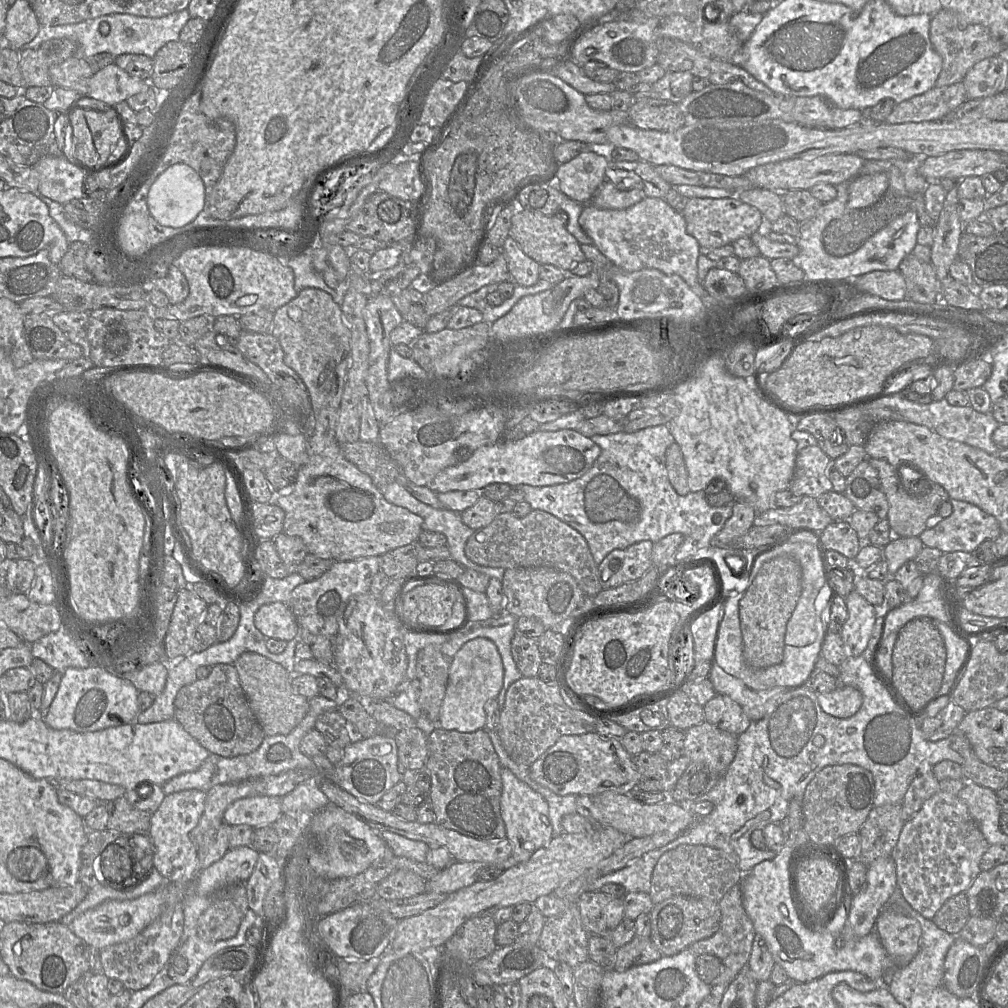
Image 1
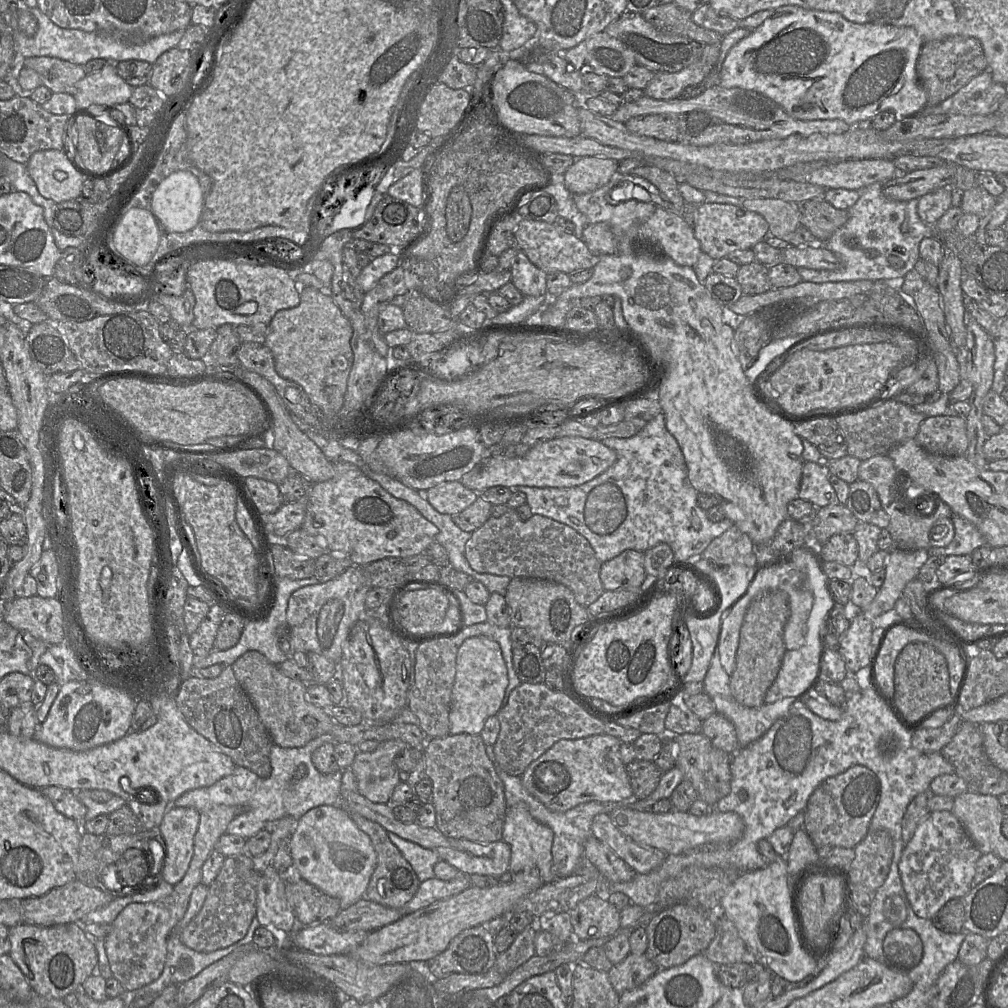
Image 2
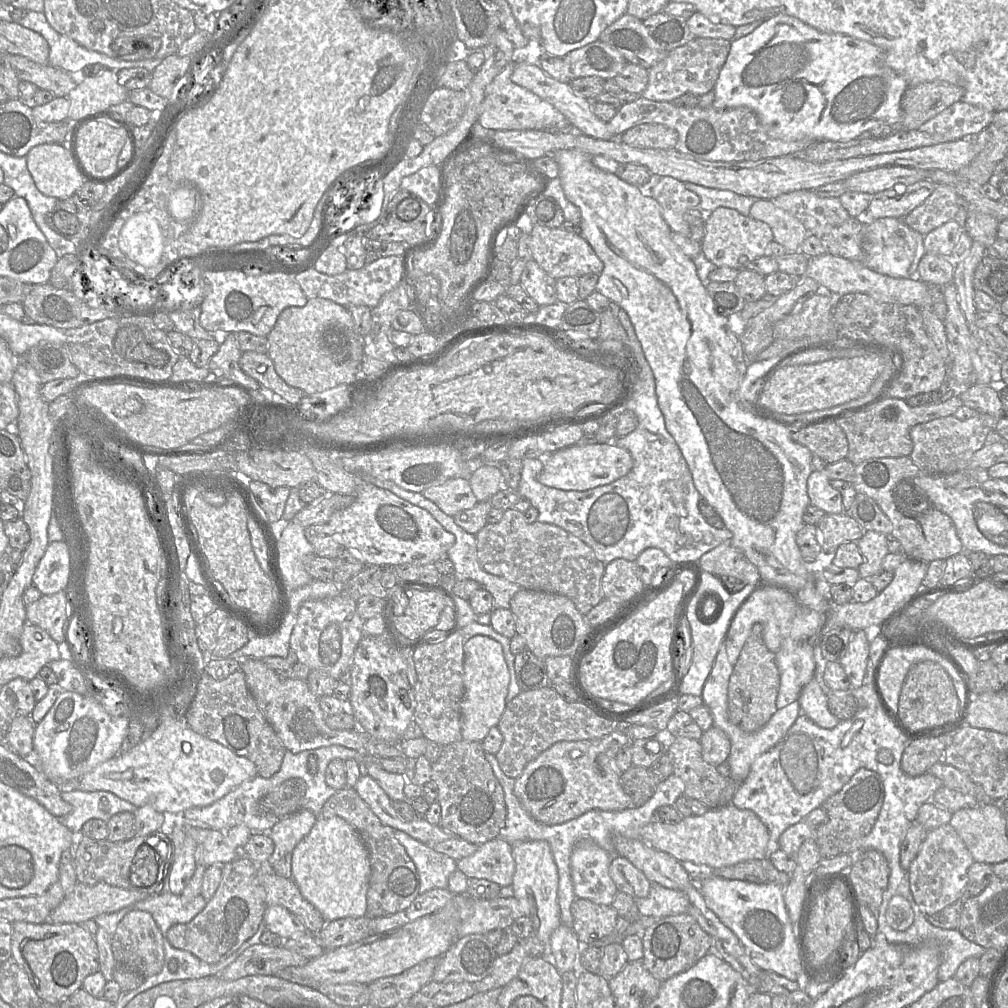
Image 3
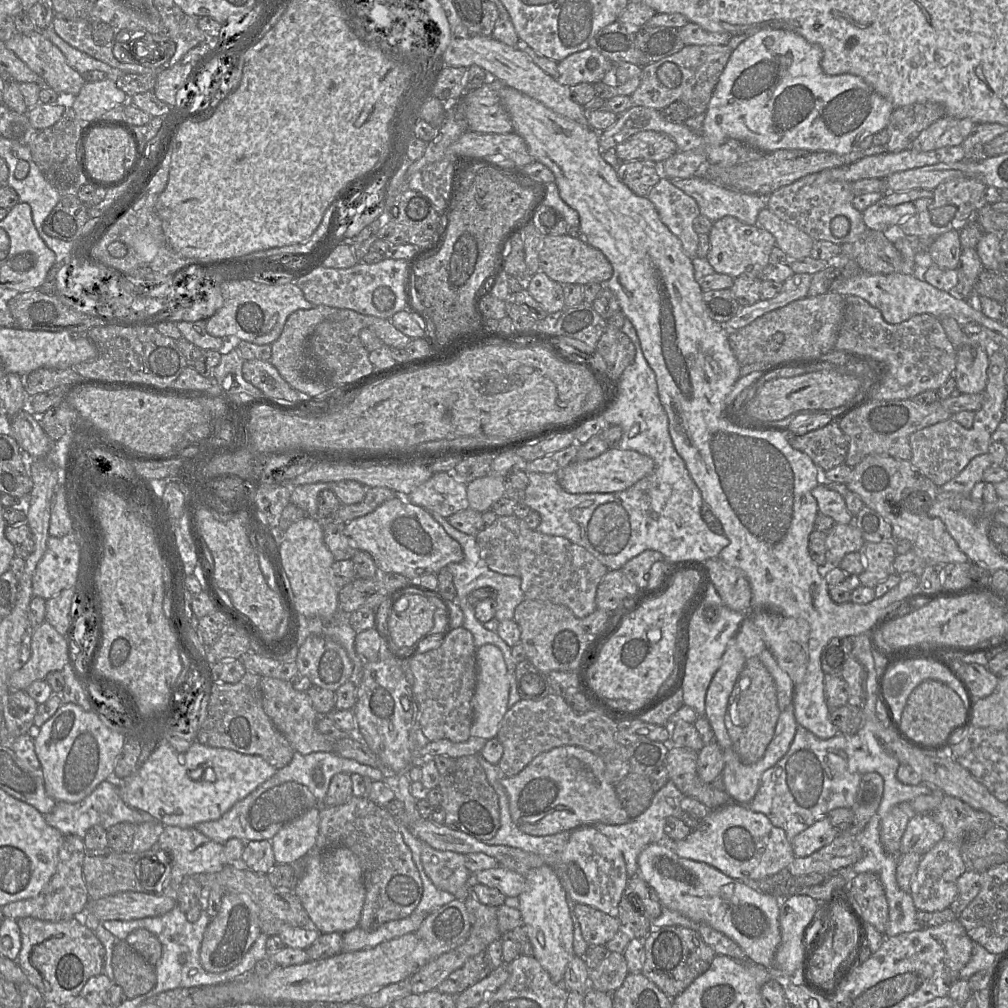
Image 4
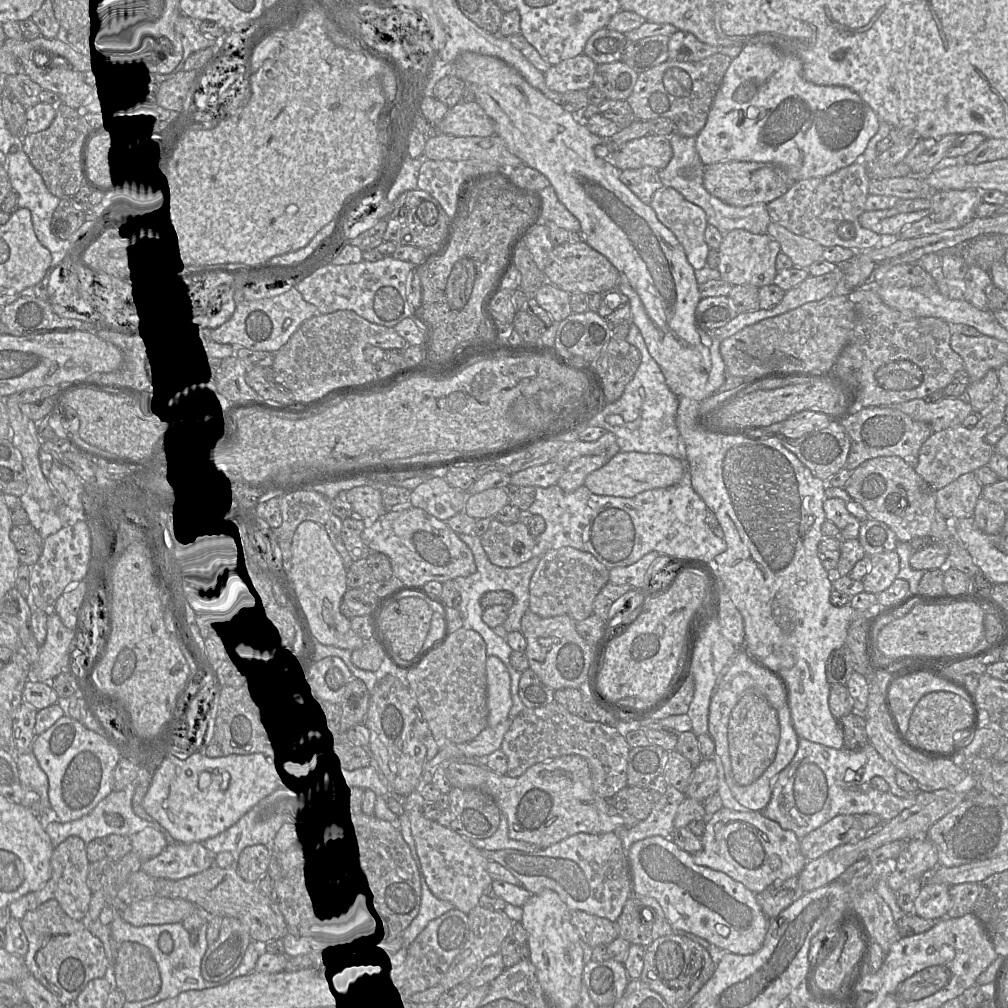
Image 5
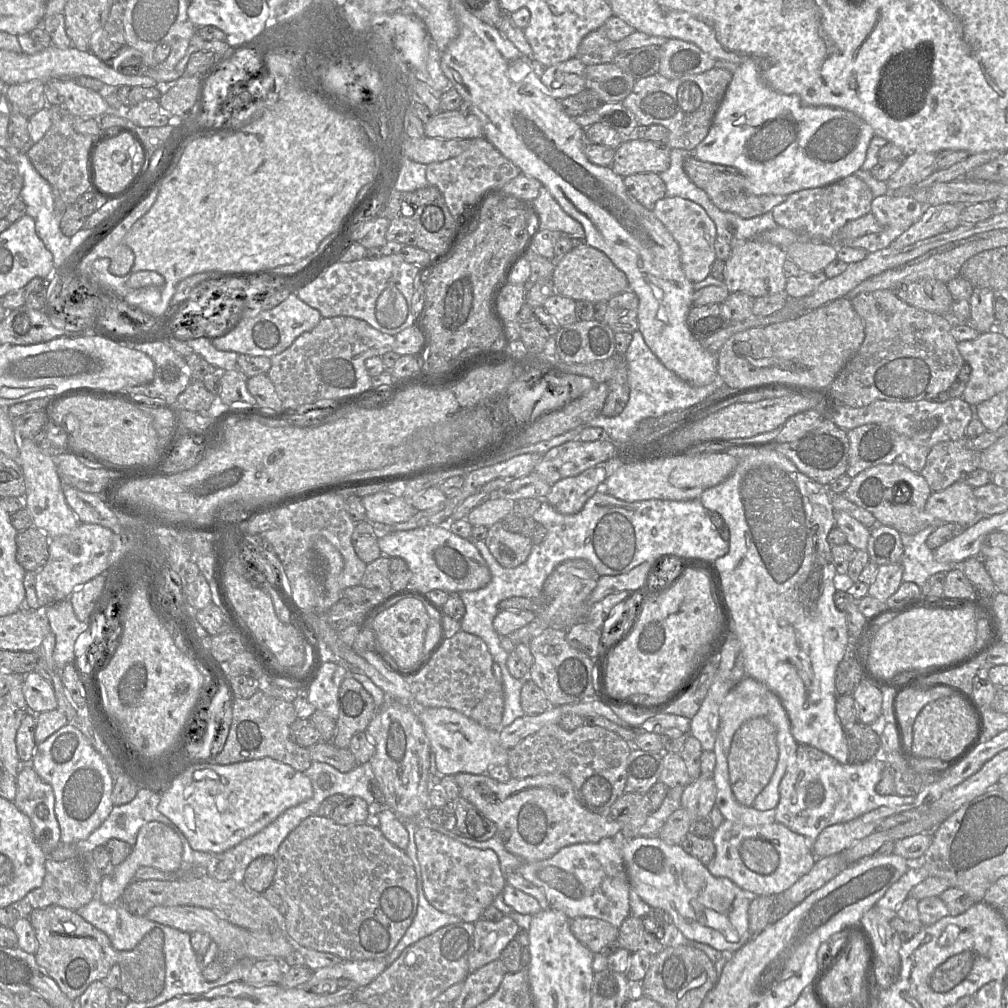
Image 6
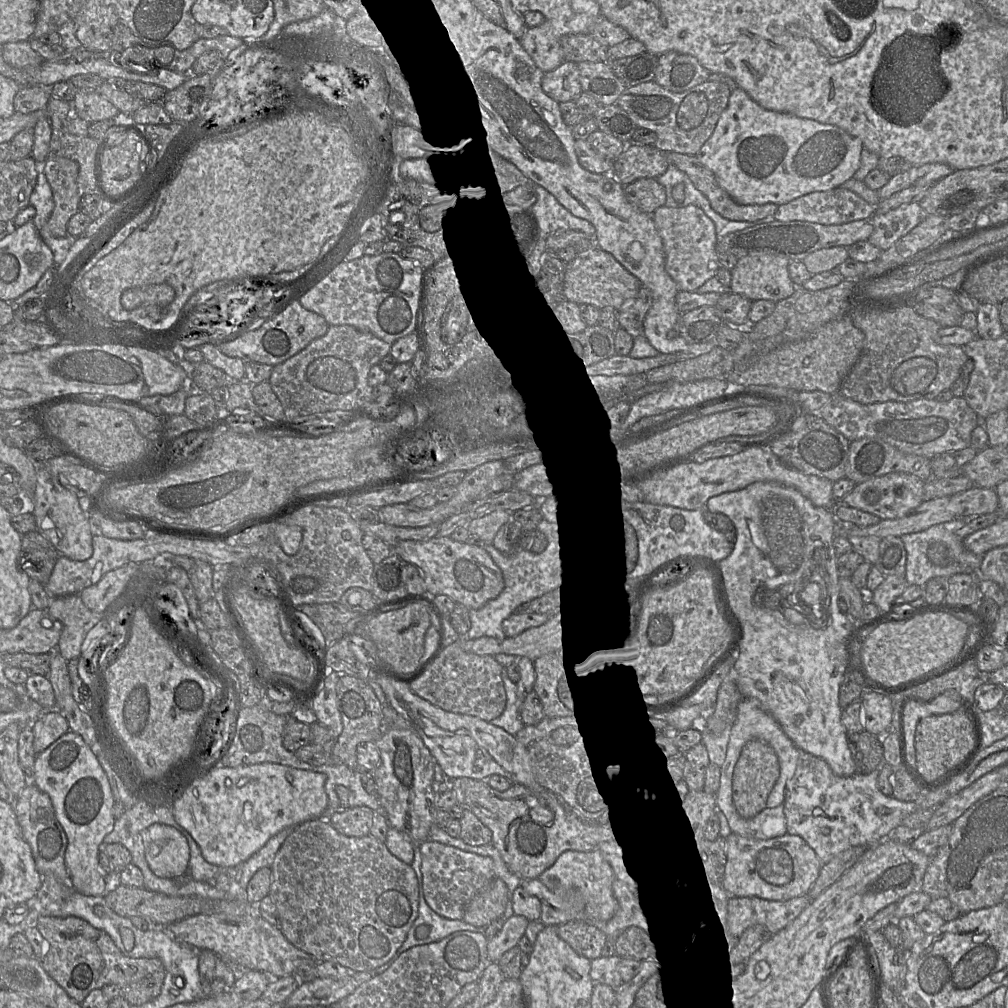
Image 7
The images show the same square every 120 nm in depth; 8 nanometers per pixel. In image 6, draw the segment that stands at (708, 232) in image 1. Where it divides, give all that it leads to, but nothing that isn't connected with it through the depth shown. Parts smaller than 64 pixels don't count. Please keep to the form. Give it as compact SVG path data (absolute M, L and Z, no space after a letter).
M754 238L730 242L732 249L725 261L724 279L729 292L741 291L754 298L786 292L787 277L783 270L787 258L786 250Z

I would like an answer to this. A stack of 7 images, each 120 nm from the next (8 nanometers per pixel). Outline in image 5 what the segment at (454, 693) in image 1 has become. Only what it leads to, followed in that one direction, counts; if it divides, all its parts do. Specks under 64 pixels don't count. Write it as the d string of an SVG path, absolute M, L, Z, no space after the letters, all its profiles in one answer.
M496 656L487 657L486 676L488 727L495 727L509 718L511 678L504 663Z

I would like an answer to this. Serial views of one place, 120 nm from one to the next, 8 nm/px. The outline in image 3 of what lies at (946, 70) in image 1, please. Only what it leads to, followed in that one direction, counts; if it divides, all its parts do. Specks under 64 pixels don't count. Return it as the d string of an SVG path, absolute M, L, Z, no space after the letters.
M932 81L909 86L902 96L902 120L895 129L919 130L931 118L962 100L964 88L960 84Z

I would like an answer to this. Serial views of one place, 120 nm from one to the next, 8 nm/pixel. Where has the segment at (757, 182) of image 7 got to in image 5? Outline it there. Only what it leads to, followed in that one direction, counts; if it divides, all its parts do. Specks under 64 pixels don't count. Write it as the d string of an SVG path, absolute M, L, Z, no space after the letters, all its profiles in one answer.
M748 44L743 46L736 58L732 59L724 75L709 111L706 124L696 136L696 151L703 165L734 160L773 163L782 167L790 178L799 181L808 178L824 177L856 161L860 161L869 140L878 131L880 123L881 120L877 113L855 91L843 86L824 86L808 82L803 77L803 66L797 57L785 54L769 45Z

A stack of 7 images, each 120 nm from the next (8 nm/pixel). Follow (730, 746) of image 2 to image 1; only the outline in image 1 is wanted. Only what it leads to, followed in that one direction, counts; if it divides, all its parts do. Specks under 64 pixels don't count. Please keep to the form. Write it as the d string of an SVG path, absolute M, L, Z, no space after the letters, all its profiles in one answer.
M716 694L705 704L704 720L736 736L743 733L751 723L742 707L722 694Z

